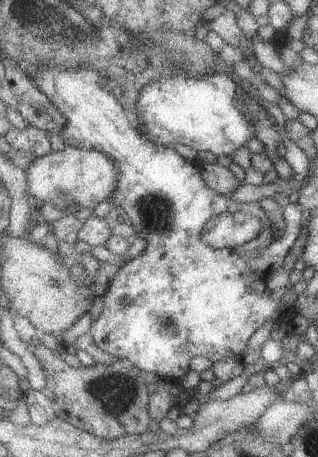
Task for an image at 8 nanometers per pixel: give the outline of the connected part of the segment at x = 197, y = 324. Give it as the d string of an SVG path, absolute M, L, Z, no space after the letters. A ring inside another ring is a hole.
M42 68L40 72L36 72L33 82L68 120L67 126L59 133L65 145L100 150L118 162L122 178L118 180L118 190L111 196L111 201L115 206L126 210L136 233L147 243L145 250L137 257L124 260L119 265L103 296L103 311L91 325L90 337L102 352L127 360L144 372L156 374L161 380L175 382L188 374L194 356L205 357L213 364L230 357L241 358L248 340L262 324L273 317L274 322L282 320L286 327L289 326L289 320L294 320L294 316L298 314L294 306L290 304L289 308L280 307L281 297L272 296L272 293L265 296L263 292L256 293L251 288L256 280L264 281L265 278L258 276L258 272L250 268L250 262L258 254L266 252L270 244L276 241L272 232L274 224L259 202L234 202L210 188L197 160L186 161L174 148L156 144L146 132L132 124L127 109L110 90L110 80L94 68ZM239 212L256 216L264 224L264 230L258 238L241 246L224 249L212 248L202 240L201 232L208 220L212 220L214 216Z

